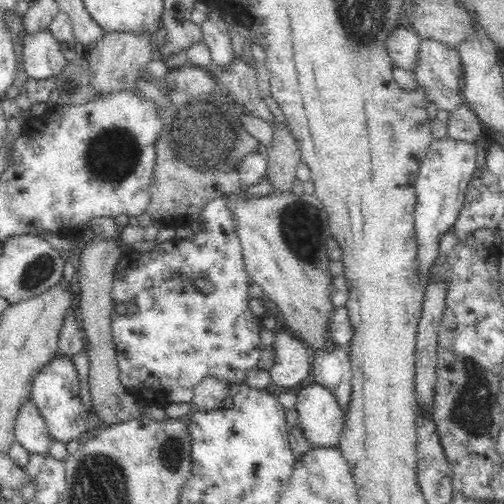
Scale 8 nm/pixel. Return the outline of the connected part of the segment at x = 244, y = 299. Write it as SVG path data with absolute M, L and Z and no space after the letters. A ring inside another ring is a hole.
M222 195L204 205L199 220L203 232L195 234L193 240L175 237L156 244L148 253L126 253L116 265L112 302L114 305L132 302L137 308L132 315L118 314L115 310L111 314L119 379L131 395L149 405L190 404L194 387L206 377L220 379L228 386L244 383L248 371L260 360L260 317L248 307L251 298L247 290L252 282L244 270L240 241L234 229L236 221L228 209L228 197L231 195ZM195 278L210 280L214 290L210 294L198 292L194 288Z

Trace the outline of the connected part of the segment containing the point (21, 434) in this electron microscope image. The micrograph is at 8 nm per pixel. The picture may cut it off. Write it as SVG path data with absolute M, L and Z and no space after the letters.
M26 401L20 408L15 422L16 440L32 454L46 458L52 440L45 420L32 401Z

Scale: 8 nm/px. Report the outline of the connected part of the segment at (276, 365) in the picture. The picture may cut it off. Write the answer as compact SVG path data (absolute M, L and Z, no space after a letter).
M284 326L276 329L272 347L275 359L270 368L271 389L275 391L296 388L310 374L311 364L306 353L307 344Z

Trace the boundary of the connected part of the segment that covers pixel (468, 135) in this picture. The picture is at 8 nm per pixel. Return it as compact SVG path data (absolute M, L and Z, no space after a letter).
M466 104L450 113L444 124L450 138L464 142L476 142L482 136L484 126Z

